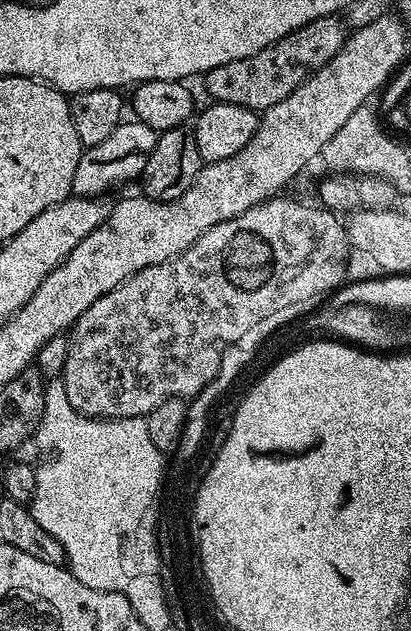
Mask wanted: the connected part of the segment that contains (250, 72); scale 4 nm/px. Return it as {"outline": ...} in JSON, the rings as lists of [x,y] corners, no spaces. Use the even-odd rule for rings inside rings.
{"outline":[[[335,16],[318,18],[317,24],[305,24],[289,32],[281,40],[269,44],[269,48],[261,48],[261,52],[253,52],[253,56],[245,56],[245,60],[229,60],[229,64],[217,64],[217,68],[208,70],[205,75],[207,90],[214,101],[225,104],[237,104],[241,108],[249,108],[262,112],[285,100],[307,78],[313,77],[319,69],[329,64],[333,56],[341,51],[340,28],[335,24]]]}

